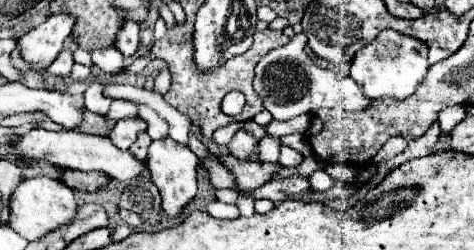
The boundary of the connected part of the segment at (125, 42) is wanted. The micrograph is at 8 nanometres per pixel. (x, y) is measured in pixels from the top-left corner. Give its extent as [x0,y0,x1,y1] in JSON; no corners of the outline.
[116,21,140,57]

